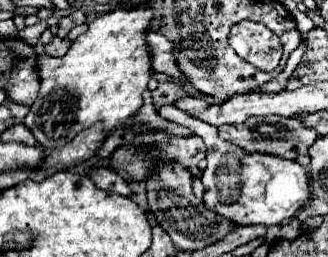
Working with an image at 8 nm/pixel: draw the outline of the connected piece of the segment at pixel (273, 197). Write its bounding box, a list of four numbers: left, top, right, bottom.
[158,106,310,226]

